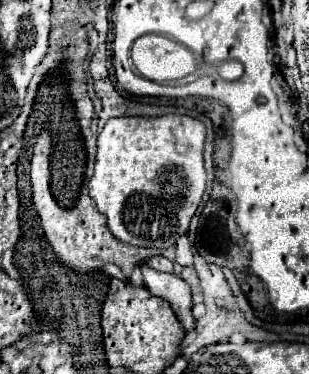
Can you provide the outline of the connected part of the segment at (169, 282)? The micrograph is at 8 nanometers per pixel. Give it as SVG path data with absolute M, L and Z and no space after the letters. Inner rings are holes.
M142 268L144 274L144 284L146 288L154 294L164 298L174 314L178 316L180 324L184 326L184 330L192 330L194 328L194 318L192 318L192 298L190 298L190 286L174 276L174 274L164 274L164 272L156 272L152 268Z

